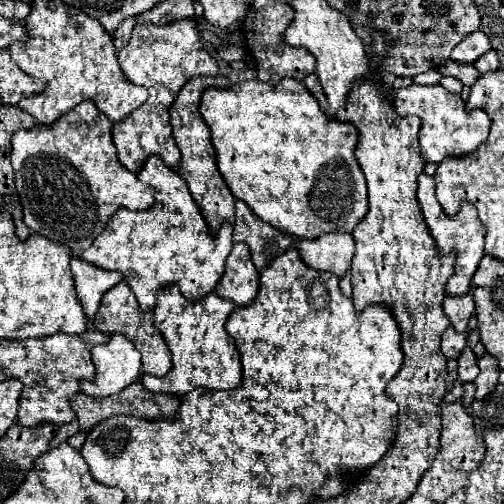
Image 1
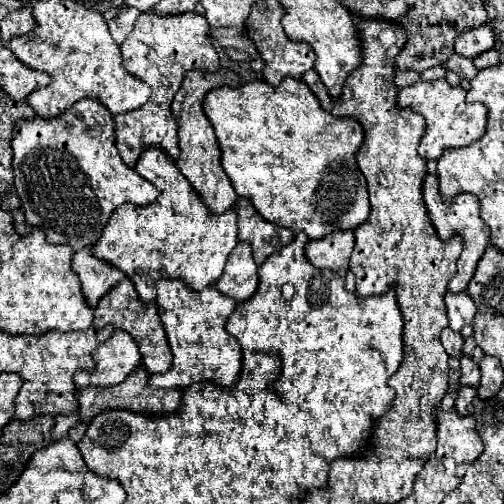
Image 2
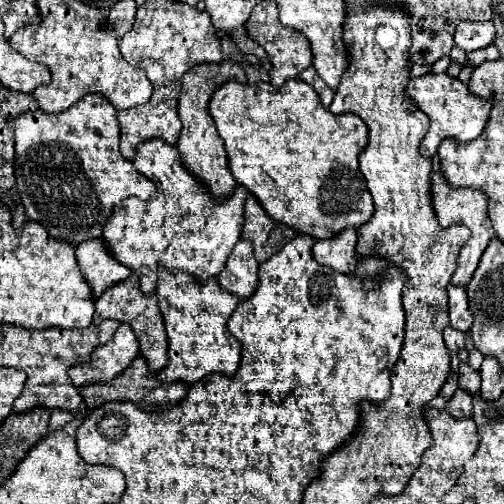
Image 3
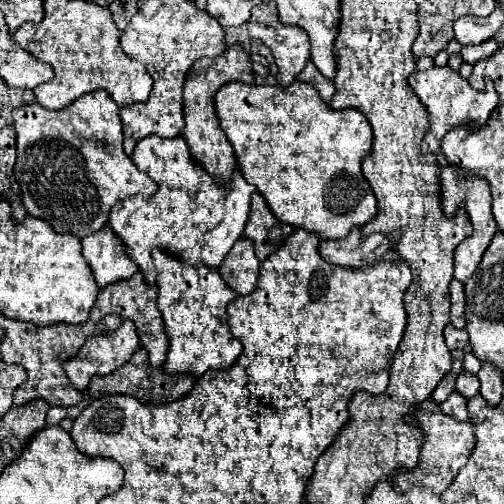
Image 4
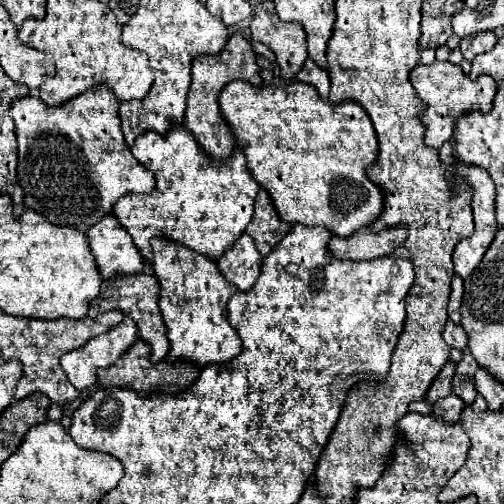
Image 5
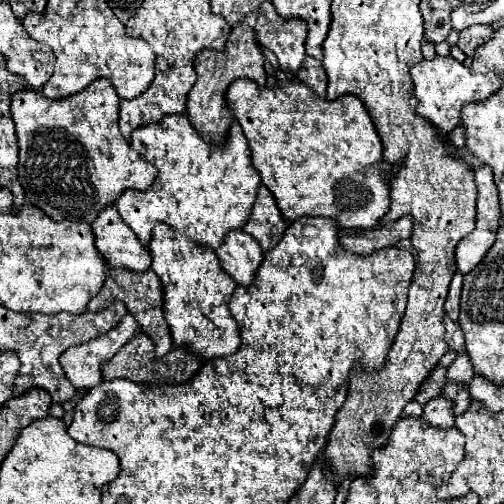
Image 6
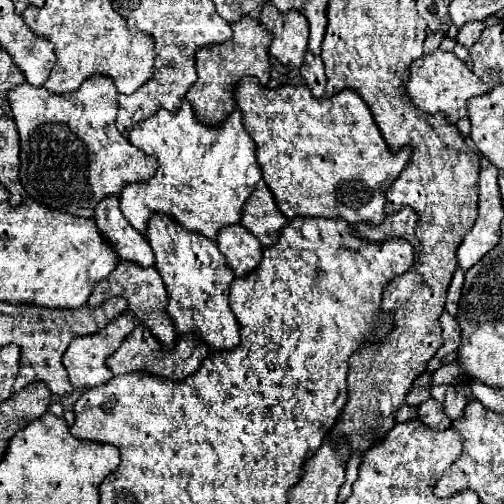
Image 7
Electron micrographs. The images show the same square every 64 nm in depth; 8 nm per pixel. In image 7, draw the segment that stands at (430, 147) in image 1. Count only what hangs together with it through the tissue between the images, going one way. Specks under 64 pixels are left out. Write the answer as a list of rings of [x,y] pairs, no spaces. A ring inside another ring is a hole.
[[[434,50],[428,56],[422,56],[420,60],[414,60],[410,66],[410,80],[408,80],[408,96],[426,114],[436,114],[444,112],[446,120],[456,124],[460,118],[464,118],[466,112],[466,102],[474,96],[482,96],[490,92],[494,86],[498,86],[498,80],[494,84],[486,84],[480,76],[476,76],[462,60],[454,56],[454,52],[442,52]]]

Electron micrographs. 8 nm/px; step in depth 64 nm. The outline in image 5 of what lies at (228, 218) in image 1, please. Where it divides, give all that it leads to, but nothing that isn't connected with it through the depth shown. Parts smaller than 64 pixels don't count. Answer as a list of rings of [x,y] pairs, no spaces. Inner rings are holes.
[[[236,32],[218,56],[198,56],[192,62],[192,84],[186,98],[184,126],[188,128],[188,132],[192,132],[194,140],[212,160],[226,160],[234,152],[234,136],[228,130],[218,108],[218,94],[232,80],[246,80],[254,86],[260,84],[260,68],[256,64],[256,54],[252,50],[250,40],[246,40],[242,32]]]

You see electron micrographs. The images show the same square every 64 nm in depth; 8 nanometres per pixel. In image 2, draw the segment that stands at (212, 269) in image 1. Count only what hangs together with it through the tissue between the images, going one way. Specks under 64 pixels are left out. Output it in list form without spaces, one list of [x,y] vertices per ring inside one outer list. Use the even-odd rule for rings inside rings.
[[[146,148],[136,164],[136,172],[158,188],[156,202],[148,206],[122,204],[116,208],[100,240],[92,246],[92,256],[100,256],[100,260],[126,272],[142,302],[154,300],[154,284],[160,278],[178,278],[196,292],[212,286],[222,276],[224,264],[238,244],[236,212],[228,210],[222,216],[212,216],[190,182],[160,148]]]

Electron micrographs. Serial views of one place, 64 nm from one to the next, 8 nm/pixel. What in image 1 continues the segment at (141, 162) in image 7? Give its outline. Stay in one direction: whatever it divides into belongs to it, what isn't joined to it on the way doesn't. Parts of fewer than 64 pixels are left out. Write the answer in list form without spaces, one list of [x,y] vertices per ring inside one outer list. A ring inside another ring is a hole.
[[[92,102],[78,104],[62,118],[58,118],[52,126],[36,124],[30,130],[16,132],[16,136],[12,136],[10,160],[16,172],[16,190],[24,208],[24,224],[34,234],[68,246],[74,254],[82,252],[96,240],[96,236],[104,230],[106,222],[116,214],[118,208],[142,212],[154,204],[154,190],[142,184],[136,174],[128,172],[120,164],[116,146],[112,142],[112,122],[100,114]]]

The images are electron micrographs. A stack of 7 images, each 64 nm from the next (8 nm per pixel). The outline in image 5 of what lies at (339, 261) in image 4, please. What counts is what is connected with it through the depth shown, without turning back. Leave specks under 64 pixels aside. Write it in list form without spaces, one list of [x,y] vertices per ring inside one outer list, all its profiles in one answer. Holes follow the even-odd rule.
[[[394,226],[382,232],[370,232],[368,228],[360,228],[348,238],[332,236],[328,246],[332,256],[338,256],[340,260],[374,260],[402,246],[406,236],[408,230],[404,226]]]

